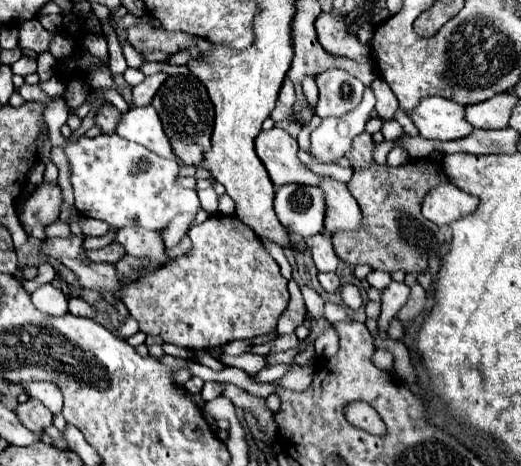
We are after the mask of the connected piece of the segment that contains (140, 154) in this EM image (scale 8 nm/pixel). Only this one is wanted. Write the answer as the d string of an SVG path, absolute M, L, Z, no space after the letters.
M23 85L19 89L21 97L27 99L27 101L39 101L45 105L43 109L43 119L49 127L49 137L51 137L51 143L53 147L57 145L63 145L65 147L65 153L69 157L69 163L71 163L71 183L75 185L75 205L77 209L85 215L85 217L95 217L95 219L103 219L107 221L111 227L127 227L127 225L139 225L139 227L145 227L145 229L163 229L177 213L183 213L183 211L199 211L201 205L199 205L199 199L197 199L197 191L193 189L183 189L183 187L177 187L175 179L177 179L177 171L179 171L179 165L175 161L169 161L169 159L161 159L159 155L151 153L147 147L139 145L139 143L133 143L133 141L127 141L119 135L97 135L95 139L87 139L87 137L81 137L79 141L71 143L67 141L63 135L61 135L61 123L67 121L67 113L69 113L69 105L65 103L63 97L51 97L47 95L39 85Z

